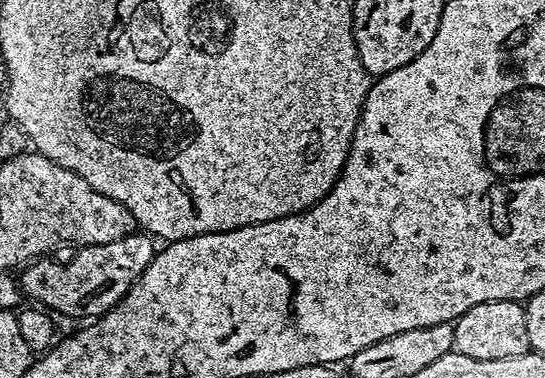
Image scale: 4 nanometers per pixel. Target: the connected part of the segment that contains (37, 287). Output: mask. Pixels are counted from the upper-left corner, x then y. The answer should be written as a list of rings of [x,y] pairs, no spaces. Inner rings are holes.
[[[136,233],[126,235],[121,241],[109,241],[105,245],[78,248],[74,252],[76,255],[68,263],[58,263],[55,257],[36,259],[22,268],[21,291],[26,298],[27,295],[31,298],[28,300],[34,301],[40,308],[46,309],[56,316],[68,315],[71,319],[94,321],[100,315],[104,315],[106,311],[113,310],[123,300],[125,293],[129,293],[129,289],[153,261],[156,250],[157,243],[152,236],[146,233]]]

